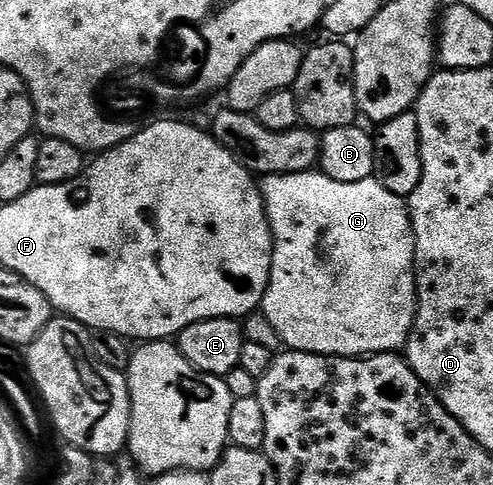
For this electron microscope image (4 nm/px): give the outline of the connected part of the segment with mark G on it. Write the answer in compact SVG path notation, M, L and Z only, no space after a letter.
M320 170L296 174L263 175L260 180L266 213L274 235L272 270L260 312L272 324L272 329L287 349L295 352L315 352L321 356L375 356L377 352L398 352L405 349L406 340L414 325L414 313L418 311L418 285L414 271L414 228L410 225L410 210L403 197L392 194L376 178L364 182L336 182Z

